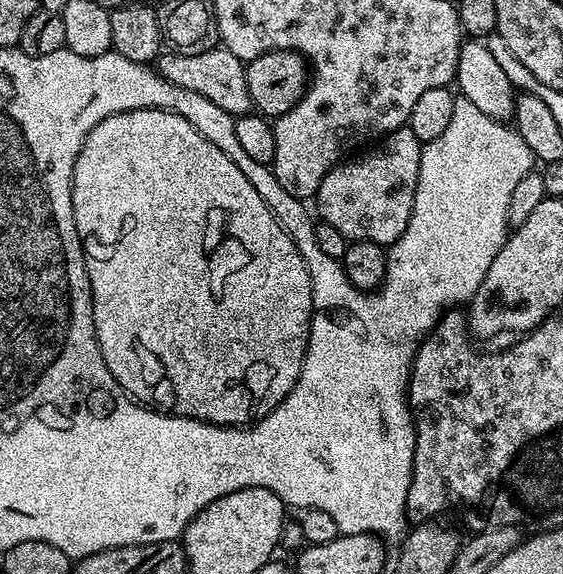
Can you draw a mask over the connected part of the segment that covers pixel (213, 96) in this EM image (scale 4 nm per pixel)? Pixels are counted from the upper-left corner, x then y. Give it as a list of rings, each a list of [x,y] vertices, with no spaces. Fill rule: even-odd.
[[[214,48],[195,56],[165,52],[156,59],[155,69],[164,78],[171,80],[171,84],[179,84],[179,88],[187,88],[187,92],[199,92],[199,96],[219,104],[223,112],[240,116],[253,110],[253,101],[245,83],[245,62],[229,50]]]

